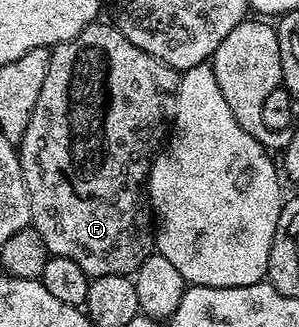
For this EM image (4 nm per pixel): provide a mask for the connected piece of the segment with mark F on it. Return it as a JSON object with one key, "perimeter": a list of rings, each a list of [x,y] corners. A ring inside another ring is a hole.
{"perimeter":[[[94,23],[88,25],[75,39],[56,46],[49,54],[47,79],[43,79],[43,91],[39,91],[39,100],[35,102],[35,111],[31,111],[31,123],[27,123],[27,131],[23,131],[23,139],[19,146],[21,170],[25,186],[29,192],[29,215],[31,227],[39,231],[43,243],[50,254],[63,259],[71,259],[79,263],[90,279],[103,275],[133,275],[137,269],[149,258],[155,249],[155,229],[151,224],[151,206],[147,196],[147,182],[149,168],[153,165],[153,158],[157,156],[171,129],[173,103],[177,96],[178,70],[163,64],[159,59],[147,55],[131,39],[127,39],[112,23]]]}

